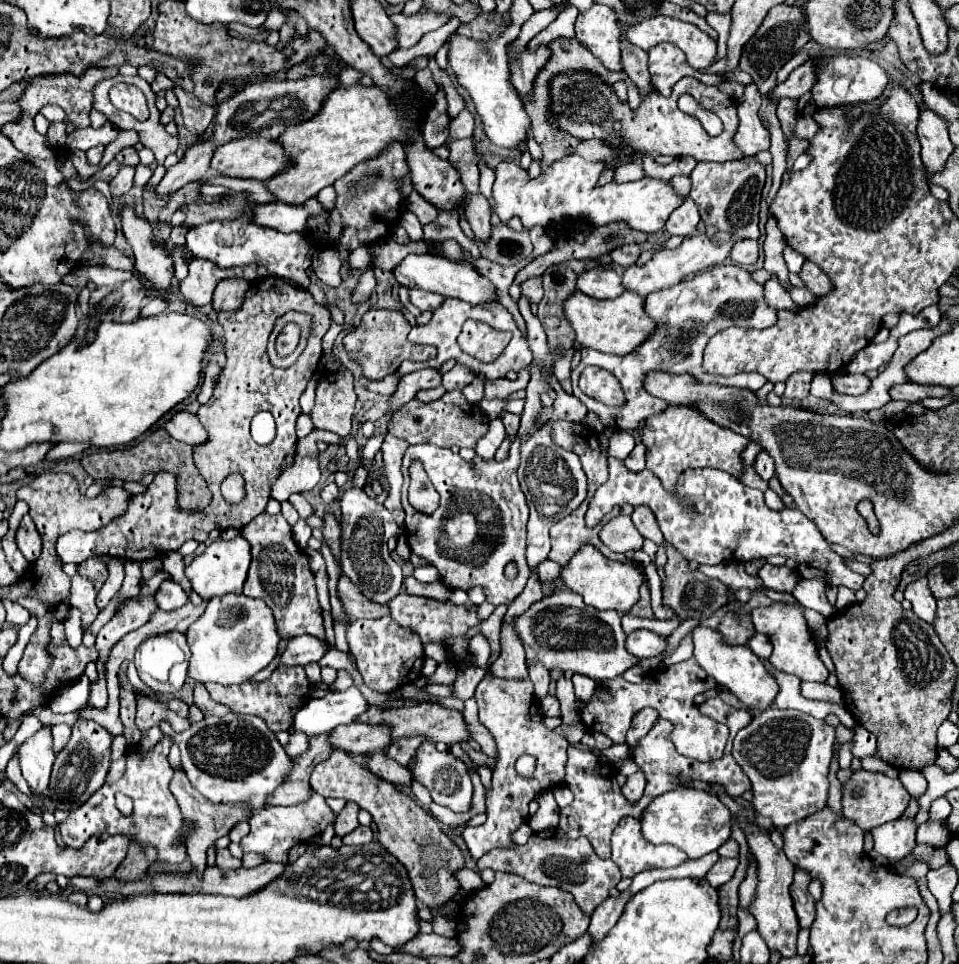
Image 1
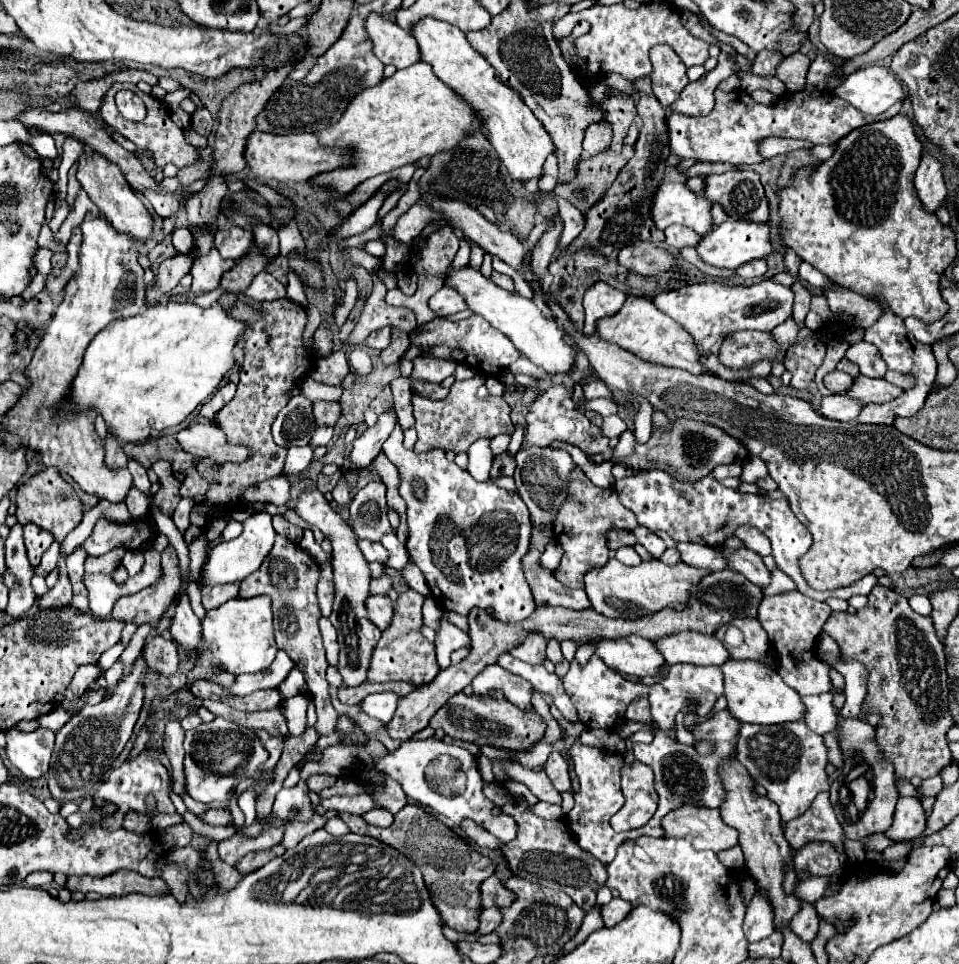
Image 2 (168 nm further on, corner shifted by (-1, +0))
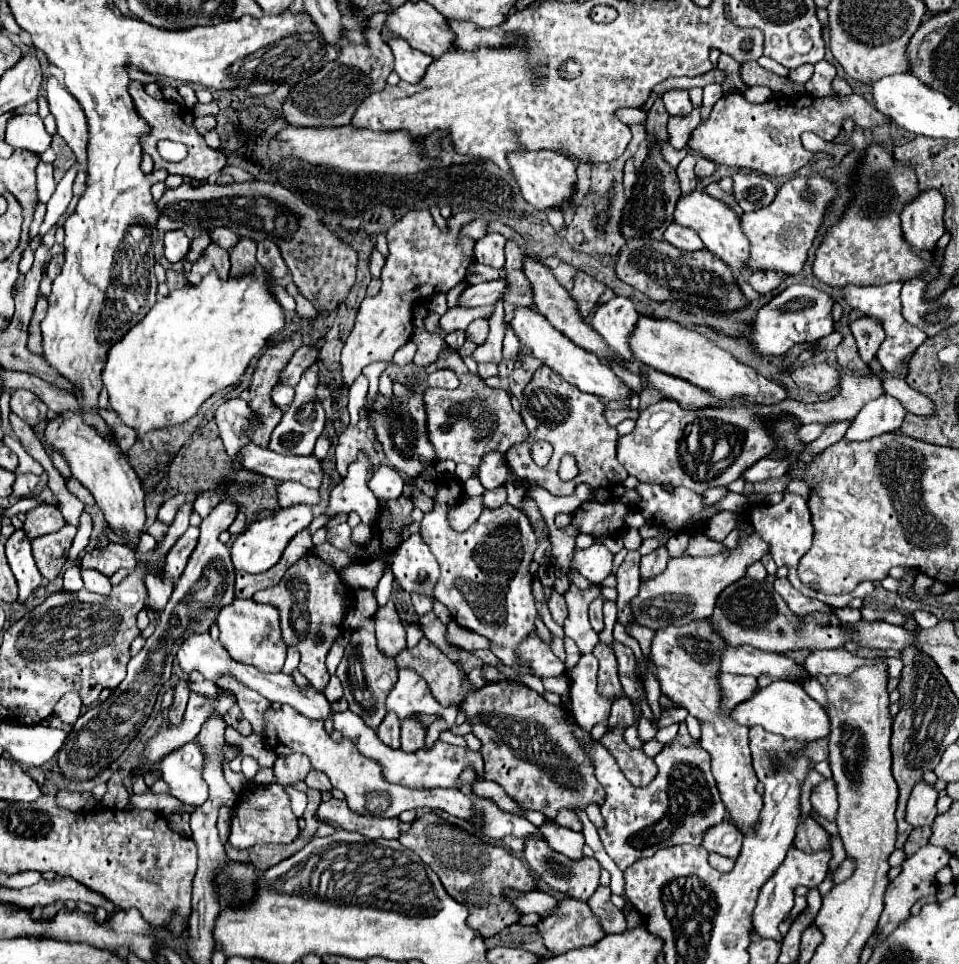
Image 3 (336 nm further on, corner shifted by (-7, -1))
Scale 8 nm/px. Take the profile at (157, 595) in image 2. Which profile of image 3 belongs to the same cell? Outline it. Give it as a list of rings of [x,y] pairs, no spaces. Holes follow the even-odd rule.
[[[189,527],[179,539],[177,543],[171,547],[169,555],[167,555],[167,563],[165,563],[165,577],[169,579],[175,579],[181,577],[195,545],[197,545],[197,539],[199,539],[199,527]]]

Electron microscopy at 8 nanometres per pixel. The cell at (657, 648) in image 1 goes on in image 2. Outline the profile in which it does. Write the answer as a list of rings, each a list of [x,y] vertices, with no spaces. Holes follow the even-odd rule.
[[[679,632],[675,636],[663,636],[663,640],[653,640],[655,648],[663,654],[667,664],[701,664],[719,666],[729,660],[727,648],[713,636],[701,632]]]

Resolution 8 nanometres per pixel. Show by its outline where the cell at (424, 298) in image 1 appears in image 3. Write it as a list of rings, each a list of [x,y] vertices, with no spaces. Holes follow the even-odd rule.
[[[505,279],[471,285],[467,291],[463,291],[463,295],[461,295],[461,305],[463,305],[463,307],[495,305],[497,301],[505,299],[505,293],[507,293],[507,281],[505,281]]]

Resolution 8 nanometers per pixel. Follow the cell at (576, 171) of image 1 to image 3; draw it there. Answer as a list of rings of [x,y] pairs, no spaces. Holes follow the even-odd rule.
[[[695,191],[695,193],[691,193],[691,195],[687,195],[687,197],[681,197],[681,199],[677,201],[675,223],[683,225],[683,227],[695,229],[695,231],[701,235],[705,247],[707,247],[713,255],[717,255],[719,259],[723,259],[729,267],[733,267],[735,275],[743,275],[743,277],[747,279],[747,277],[751,277],[751,275],[755,273],[755,269],[751,269],[751,267],[747,265],[747,261],[749,261],[749,239],[747,239],[745,233],[741,231],[741,219],[739,219],[739,215],[737,215],[733,209],[729,209],[725,203],[709,197],[705,191]]]

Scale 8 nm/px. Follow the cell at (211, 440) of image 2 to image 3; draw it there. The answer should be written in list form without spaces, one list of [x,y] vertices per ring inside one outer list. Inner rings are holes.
[[[253,443],[241,449],[239,459],[245,469],[261,471],[263,475],[269,475],[277,481],[299,481],[313,489],[321,487],[323,473],[325,473],[321,461],[315,455],[289,457],[289,455],[273,453]]]

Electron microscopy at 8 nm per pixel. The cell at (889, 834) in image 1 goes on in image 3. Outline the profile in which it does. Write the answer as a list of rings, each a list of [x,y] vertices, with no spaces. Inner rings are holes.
[[[919,781],[909,797],[907,803],[907,821],[913,827],[923,827],[923,825],[931,825],[933,819],[937,817],[937,797],[939,793],[935,791],[933,785],[929,785],[927,781]]]

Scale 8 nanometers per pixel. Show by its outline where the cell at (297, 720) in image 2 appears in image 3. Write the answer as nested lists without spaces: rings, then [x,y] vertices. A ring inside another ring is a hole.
[[[283,705],[279,711],[275,709],[267,709],[263,713],[263,737],[269,749],[273,749],[273,739],[277,739],[279,745],[287,747],[291,753],[305,753],[311,759],[313,769],[325,773],[331,781],[331,785],[339,791],[345,793],[345,801],[349,805],[349,809],[353,809],[353,813],[367,813],[373,817],[399,817],[403,811],[407,809],[419,809],[419,807],[427,807],[427,809],[439,809],[445,811],[461,821],[469,821],[469,817],[473,817],[473,801],[469,801],[469,797],[465,797],[465,793],[461,793],[459,789],[405,789],[403,785],[393,785],[389,781],[385,781],[383,777],[383,769],[377,761],[365,757],[359,753],[359,749],[353,745],[353,741],[349,739],[341,739],[341,741],[333,741],[329,737],[329,733],[323,727],[323,721],[313,721],[305,715],[301,715],[299,711],[291,709],[289,705]]]

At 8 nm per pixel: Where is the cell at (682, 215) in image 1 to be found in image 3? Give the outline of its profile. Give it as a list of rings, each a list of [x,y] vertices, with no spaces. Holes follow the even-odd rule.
[[[671,223],[663,237],[665,237],[665,241],[669,241],[671,245],[675,245],[677,249],[683,249],[683,251],[703,249],[703,241],[693,229],[685,229],[685,227],[677,225],[677,223]]]

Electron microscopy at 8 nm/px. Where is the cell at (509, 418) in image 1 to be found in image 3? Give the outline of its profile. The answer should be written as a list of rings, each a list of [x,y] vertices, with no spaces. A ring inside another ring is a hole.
[[[489,453],[483,457],[479,465],[479,481],[485,487],[485,491],[499,489],[507,481],[507,465],[503,453]]]

